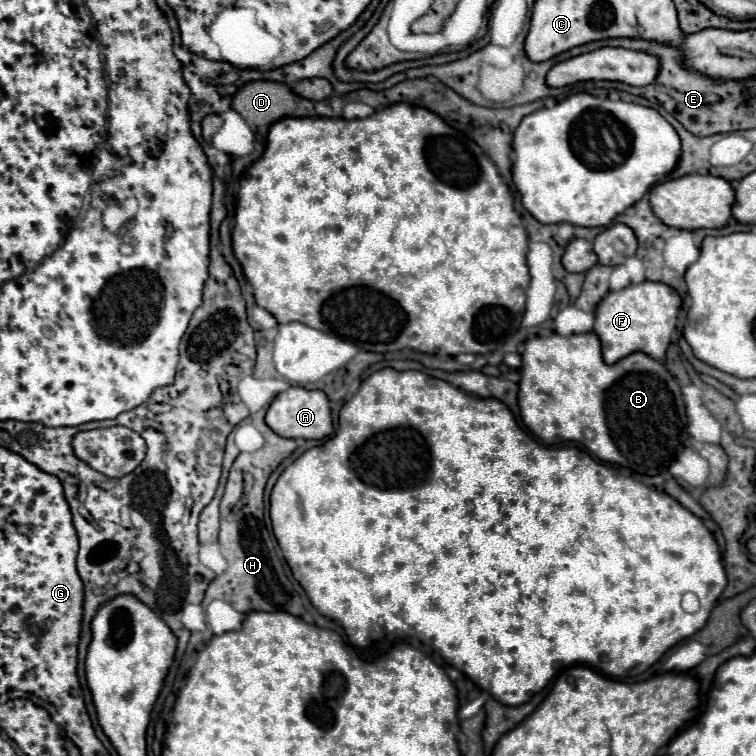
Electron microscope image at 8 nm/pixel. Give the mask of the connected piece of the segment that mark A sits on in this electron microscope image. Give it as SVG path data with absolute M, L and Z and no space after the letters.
M290 386L288 390L280 392L274 402L270 404L266 412L266 424L284 438L306 438L306 440L320 440L332 434L332 416L330 416L330 406L328 398L322 390L306 390L298 386Z

